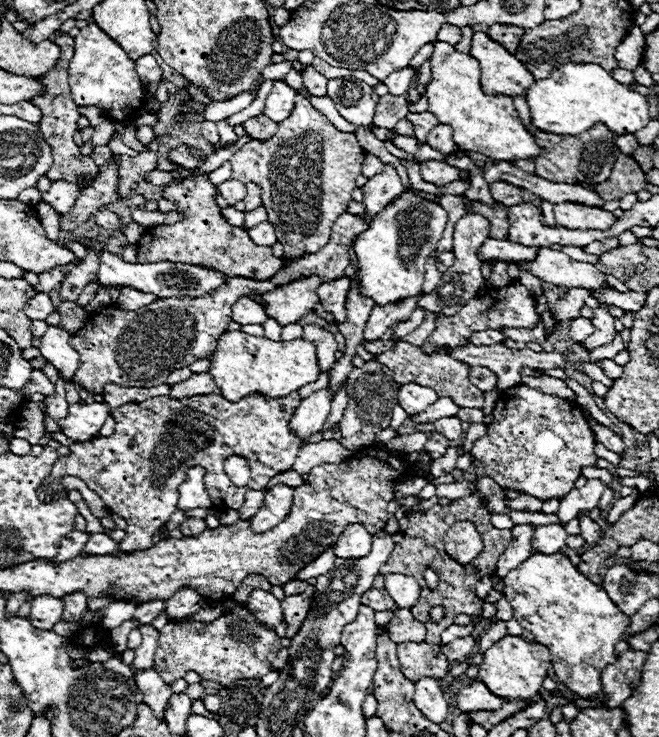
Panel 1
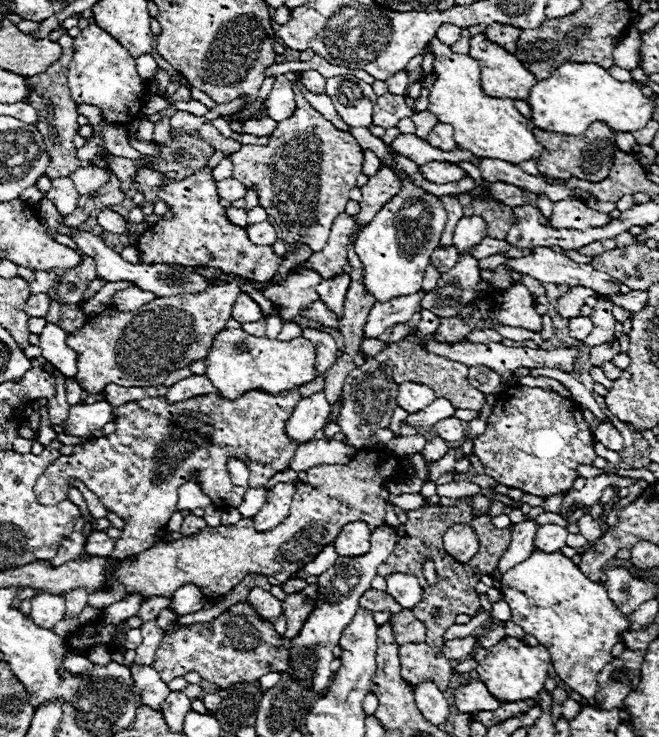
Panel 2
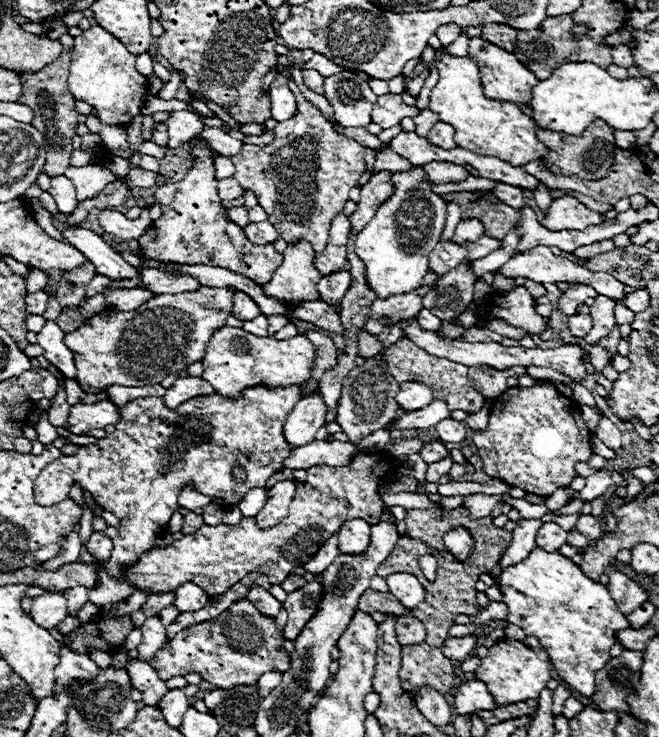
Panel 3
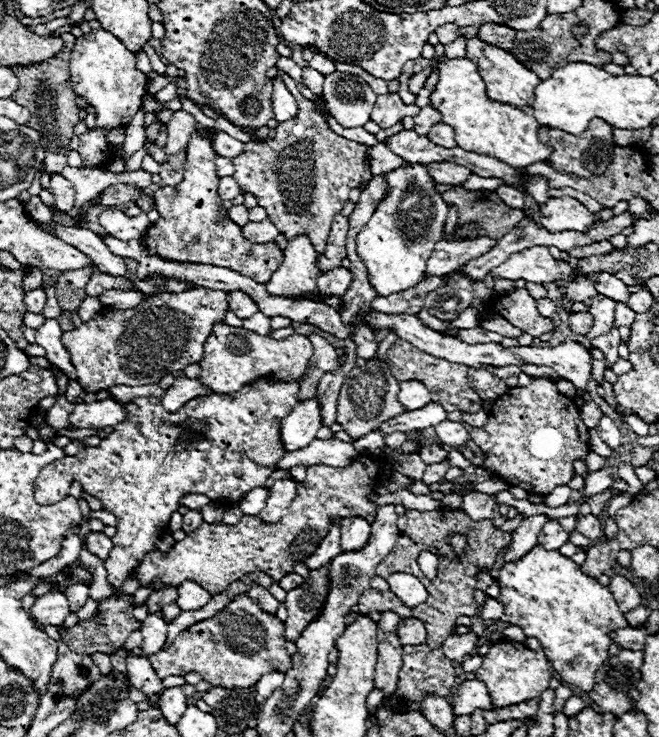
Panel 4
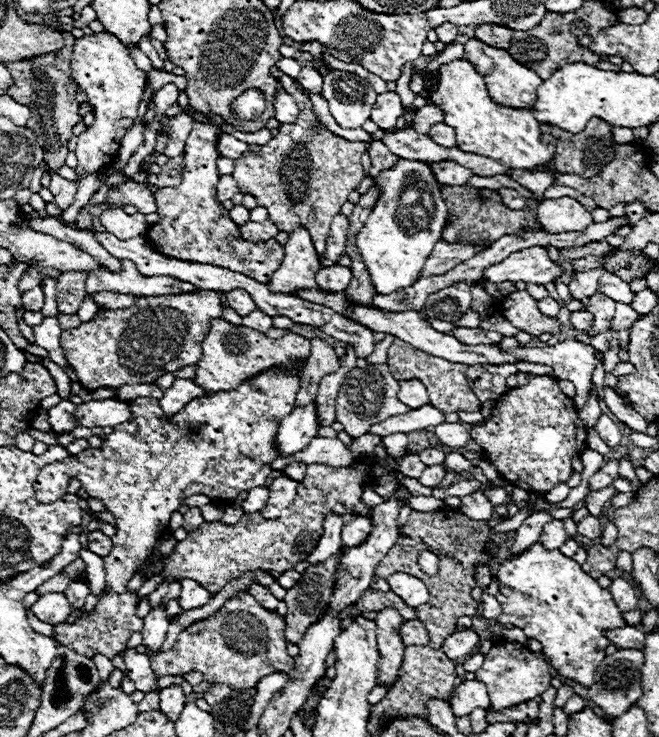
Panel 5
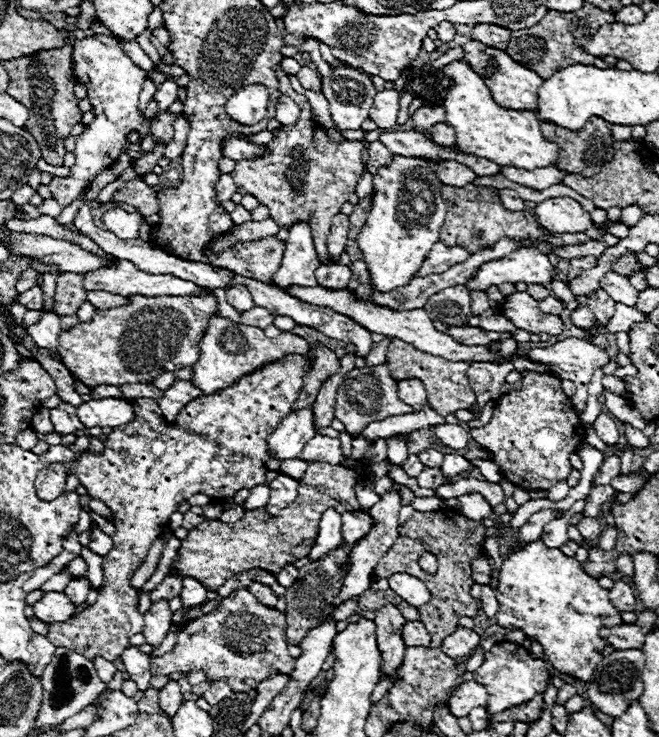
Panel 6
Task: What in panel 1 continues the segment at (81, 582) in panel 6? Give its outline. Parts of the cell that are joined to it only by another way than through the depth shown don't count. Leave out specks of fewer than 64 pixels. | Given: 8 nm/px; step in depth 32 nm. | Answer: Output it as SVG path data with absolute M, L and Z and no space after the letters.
M74 592L74 594L68 594L62 598L64 602L64 614L62 614L62 620L64 622L80 622L82 614L86 612L86 596L82 592Z

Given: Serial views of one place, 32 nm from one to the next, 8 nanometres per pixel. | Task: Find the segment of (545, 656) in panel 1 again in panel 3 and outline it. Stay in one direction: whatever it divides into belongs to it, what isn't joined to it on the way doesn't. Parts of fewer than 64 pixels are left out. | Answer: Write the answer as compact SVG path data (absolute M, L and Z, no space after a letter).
M504 638L492 648L488 648L488 656L476 668L476 678L482 680L488 686L488 692L494 696L494 700L500 706L504 706L504 704L538 698L538 694L546 688L546 682L550 680L550 666L552 666L550 658L542 646L528 648L520 640Z

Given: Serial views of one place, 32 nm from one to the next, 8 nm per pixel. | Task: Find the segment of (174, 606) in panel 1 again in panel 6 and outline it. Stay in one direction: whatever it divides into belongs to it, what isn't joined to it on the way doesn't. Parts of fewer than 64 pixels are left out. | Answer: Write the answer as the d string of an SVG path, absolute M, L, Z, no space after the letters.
M184 578L182 580L184 588L182 588L182 606L184 608L190 608L190 606L198 606L198 604L204 604L206 602L206 594L208 590L194 578Z

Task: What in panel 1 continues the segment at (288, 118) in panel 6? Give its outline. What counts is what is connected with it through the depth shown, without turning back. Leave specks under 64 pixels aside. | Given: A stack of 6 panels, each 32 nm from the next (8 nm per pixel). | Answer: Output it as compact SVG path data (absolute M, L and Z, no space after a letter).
M276 80L268 98L266 98L262 114L272 118L274 122L286 120L294 110L294 96L296 96L296 92L290 90L290 86L286 86L286 82Z

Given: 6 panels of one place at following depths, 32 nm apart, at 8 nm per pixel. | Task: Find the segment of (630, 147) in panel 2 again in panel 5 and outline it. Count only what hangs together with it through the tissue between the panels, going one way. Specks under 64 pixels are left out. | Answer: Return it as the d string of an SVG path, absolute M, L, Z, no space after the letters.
M612 126L612 134L614 134L614 142L616 142L616 144L628 144L628 142L634 140L630 128L618 128L618 126Z

